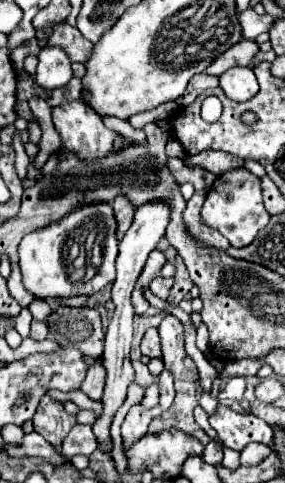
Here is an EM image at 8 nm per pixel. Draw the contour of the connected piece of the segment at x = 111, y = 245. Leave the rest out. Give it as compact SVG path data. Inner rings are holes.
M97 202L97 206L79 206L75 214L65 214L59 222L51 222L51 226L43 226L43 230L35 230L25 236L19 244L19 266L25 288L37 298L69 298L69 296L91 296L101 288L113 284L115 280L115 258L117 258L117 220L111 202ZM101 218L101 246L103 254L91 254L87 262L71 260L71 248L67 246L67 238L71 230L95 230L95 220Z

